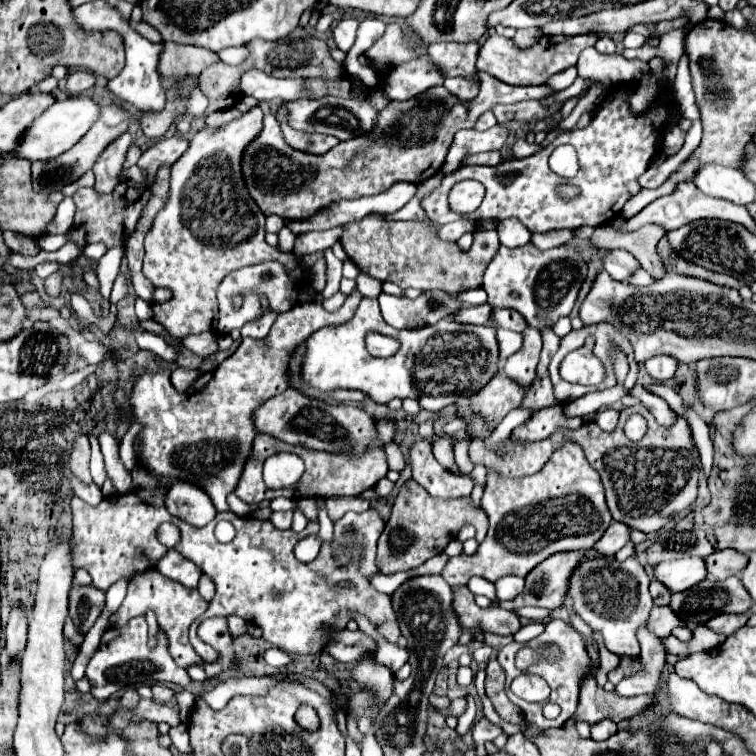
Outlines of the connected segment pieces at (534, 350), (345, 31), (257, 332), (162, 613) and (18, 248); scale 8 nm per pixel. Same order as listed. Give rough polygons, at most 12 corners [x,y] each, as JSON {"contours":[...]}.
{"contours":[[[527,327],[523,345],[507,359],[503,371],[529,385],[541,351],[539,331]],[[345,17],[331,31],[341,51],[355,43],[359,21]],[[271,311],[241,329],[243,337],[265,339],[277,319]],[[147,571],[111,617],[153,611],[179,667],[199,663],[189,625],[209,607],[197,589]],[[5,231],[3,239],[13,253],[35,257],[33,237]]]}

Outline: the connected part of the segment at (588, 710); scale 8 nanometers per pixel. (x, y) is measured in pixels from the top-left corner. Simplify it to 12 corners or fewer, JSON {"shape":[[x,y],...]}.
{"shape":[[581,683],[573,721],[619,723],[655,703],[653,695],[621,697]]}

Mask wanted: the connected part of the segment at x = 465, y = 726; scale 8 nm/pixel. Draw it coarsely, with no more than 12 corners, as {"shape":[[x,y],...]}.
{"shape":[[470,694],[465,696],[467,707],[457,716],[456,732],[465,735],[476,717],[477,707]]}

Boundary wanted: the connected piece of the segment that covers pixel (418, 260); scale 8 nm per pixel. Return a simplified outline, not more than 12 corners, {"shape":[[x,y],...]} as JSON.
{"shape":[[347,223],[341,241],[361,271],[401,289],[481,287],[499,249],[477,229],[471,249],[437,227]]}

